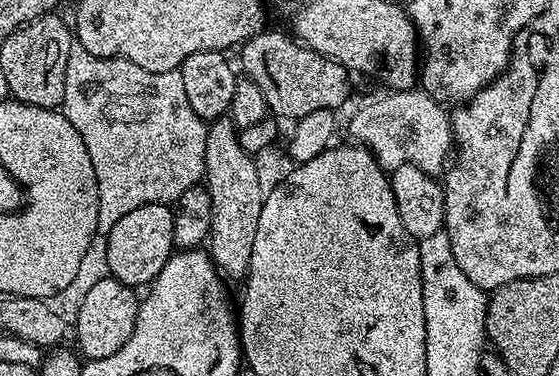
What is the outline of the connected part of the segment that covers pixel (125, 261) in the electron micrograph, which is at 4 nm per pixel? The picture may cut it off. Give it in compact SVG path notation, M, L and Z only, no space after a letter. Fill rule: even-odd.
M168 204L141 205L125 213L117 225L105 236L107 243L107 267L110 278L121 281L127 287L146 288L165 269L176 250L173 241L174 210Z

